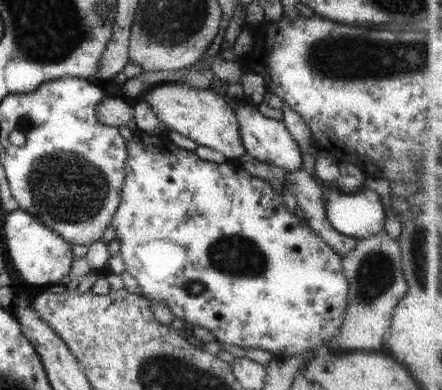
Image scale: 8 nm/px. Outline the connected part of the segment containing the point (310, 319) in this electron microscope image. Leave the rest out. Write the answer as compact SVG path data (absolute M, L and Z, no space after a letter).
M136 130L126 142L128 170L122 186L121 204L114 214L111 226L114 226L117 240L120 242L118 254L125 262L125 270L137 279L141 286L141 295L150 301L159 301L176 318L211 331L218 342L245 348L260 348L274 356L301 357L305 352L316 351L320 346L329 348L333 339L339 335L342 316L348 301L349 281L342 270L341 256L308 226L307 220L287 209L283 197L275 191L269 181L250 175L235 161L215 163L201 159L195 151L185 150L167 137L167 134L151 135Z

